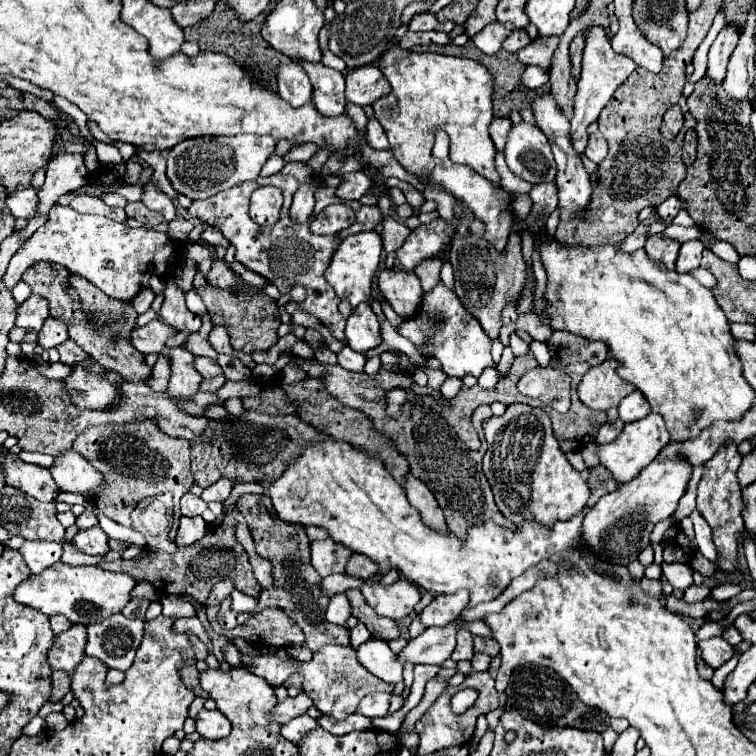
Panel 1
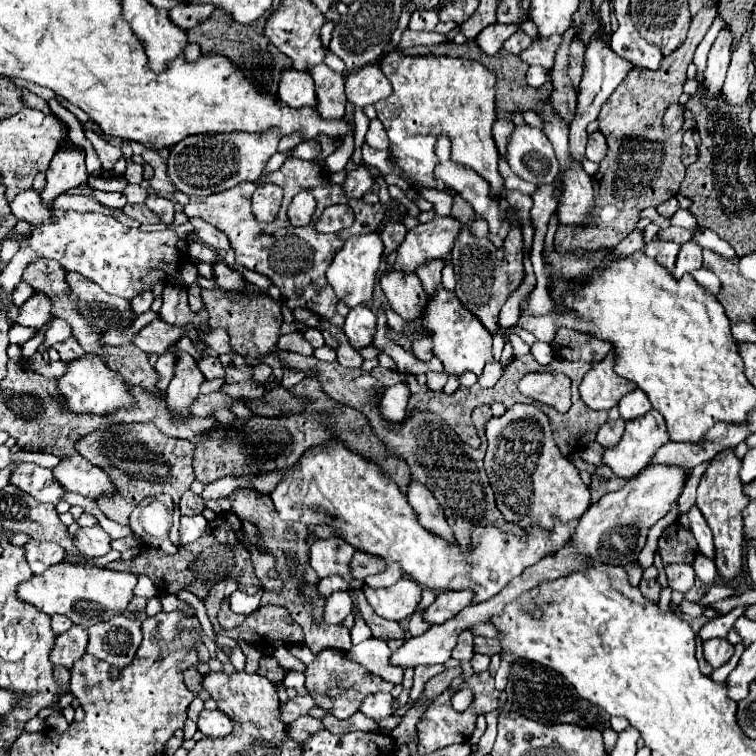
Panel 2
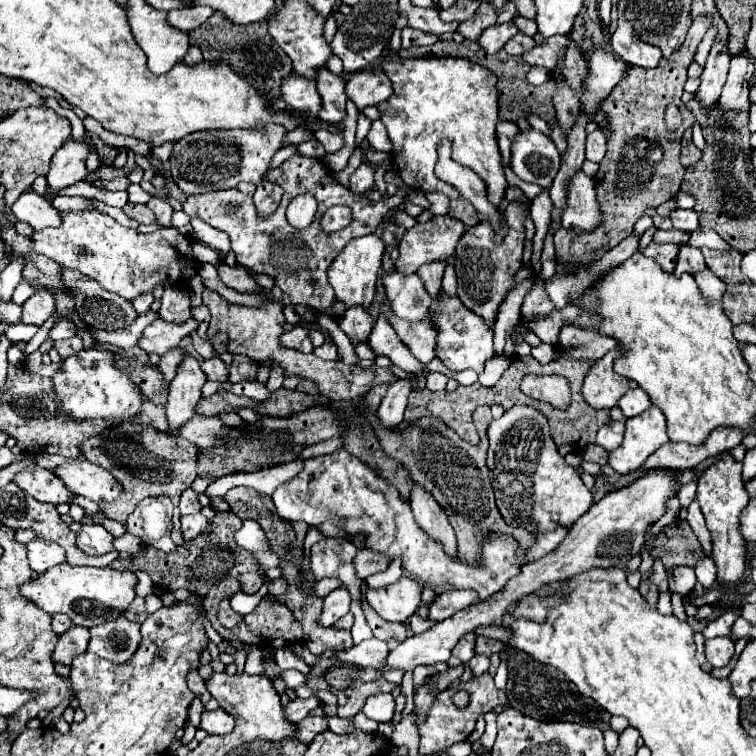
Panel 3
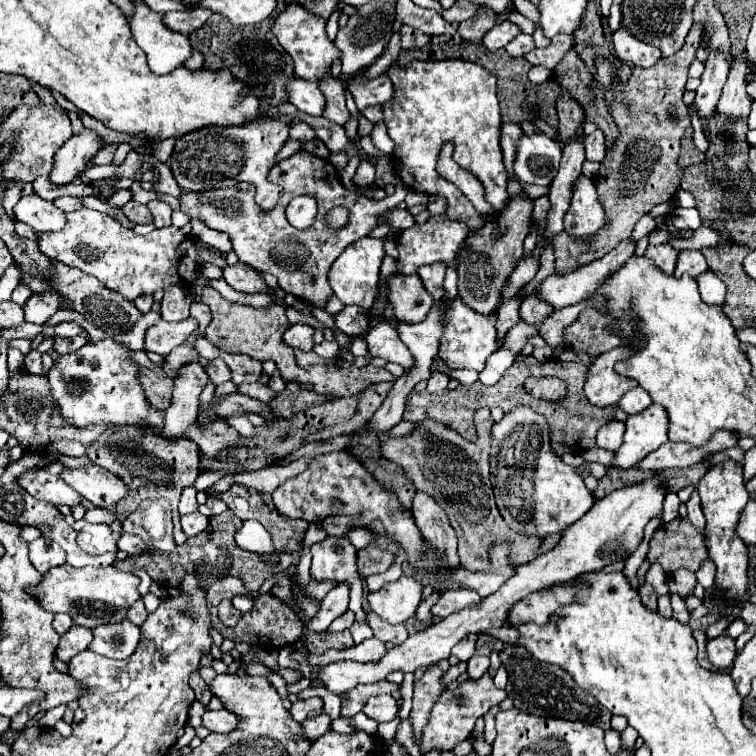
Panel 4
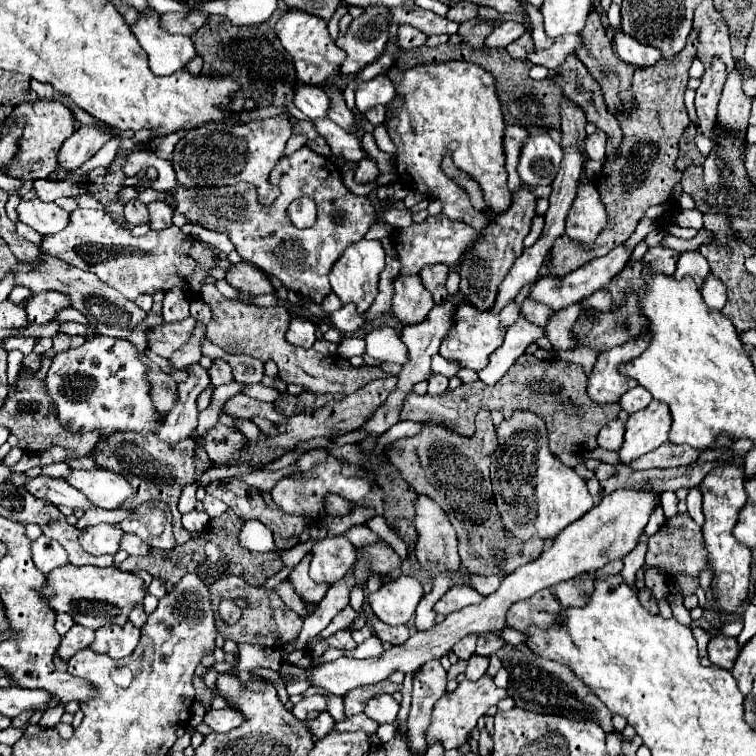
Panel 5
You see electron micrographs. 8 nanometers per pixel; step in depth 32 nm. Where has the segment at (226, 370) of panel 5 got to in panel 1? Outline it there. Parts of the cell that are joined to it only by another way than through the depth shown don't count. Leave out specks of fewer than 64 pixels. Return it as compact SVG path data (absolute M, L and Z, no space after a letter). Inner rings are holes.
M196 358L196 360L194 360L194 368L196 368L198 374L202 374L204 378L214 378L214 376L222 374L222 368L220 368L218 362L212 360L212 358Z

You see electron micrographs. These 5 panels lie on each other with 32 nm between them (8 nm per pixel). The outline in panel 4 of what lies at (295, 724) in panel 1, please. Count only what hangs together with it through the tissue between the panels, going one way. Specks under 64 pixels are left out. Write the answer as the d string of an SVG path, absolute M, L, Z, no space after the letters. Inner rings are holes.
M320 714L316 718L306 718L306 722L302 722L304 738L310 742L328 730L330 730L330 716L328 714Z

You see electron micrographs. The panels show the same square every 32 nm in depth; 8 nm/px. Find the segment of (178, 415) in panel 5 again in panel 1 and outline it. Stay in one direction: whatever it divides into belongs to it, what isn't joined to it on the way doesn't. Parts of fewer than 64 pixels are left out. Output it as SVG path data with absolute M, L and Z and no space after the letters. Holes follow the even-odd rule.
M180 346L170 348L168 360L170 360L170 370L172 370L172 376L168 382L168 394L172 402L178 404L180 400L198 392L198 384L202 382L202 376L192 366L194 356Z

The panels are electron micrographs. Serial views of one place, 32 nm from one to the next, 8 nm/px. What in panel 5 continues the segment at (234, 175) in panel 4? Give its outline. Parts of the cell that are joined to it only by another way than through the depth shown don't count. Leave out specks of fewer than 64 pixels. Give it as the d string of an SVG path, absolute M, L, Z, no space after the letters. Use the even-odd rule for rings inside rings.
M284 116L252 120L246 124L202 124L188 130L176 144L172 152L172 166L176 180L184 188L204 188L204 186L234 186L244 180L256 186L258 202L262 206L272 204L278 198L278 188L268 182L270 170L282 158L284 146L292 136L292 122Z

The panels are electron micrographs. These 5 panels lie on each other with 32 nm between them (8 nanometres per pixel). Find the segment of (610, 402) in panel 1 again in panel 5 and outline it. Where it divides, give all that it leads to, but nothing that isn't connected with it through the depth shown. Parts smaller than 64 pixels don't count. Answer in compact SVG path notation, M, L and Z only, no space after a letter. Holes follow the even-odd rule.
M642 334L638 338L638 342L634 338L634 340L618 346L618 348L612 348L612 350L598 354L598 360L596 360L596 364L588 376L588 386L586 386L586 392L592 398L592 402L598 402L598 404L618 402L624 392L638 386L636 380L622 376L616 370L616 366L620 362L628 362L634 356L642 354L646 344L648 344L648 338L646 338L646 334Z

